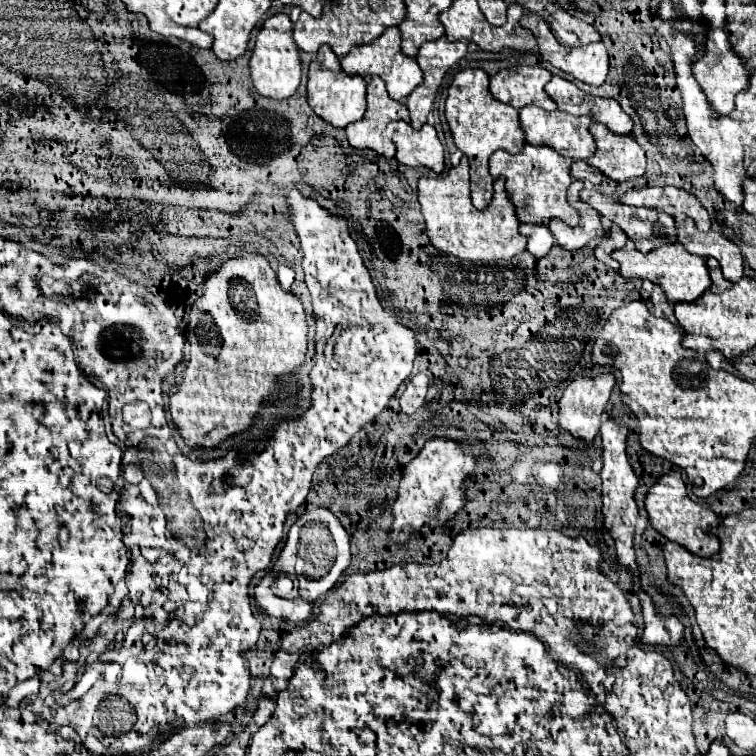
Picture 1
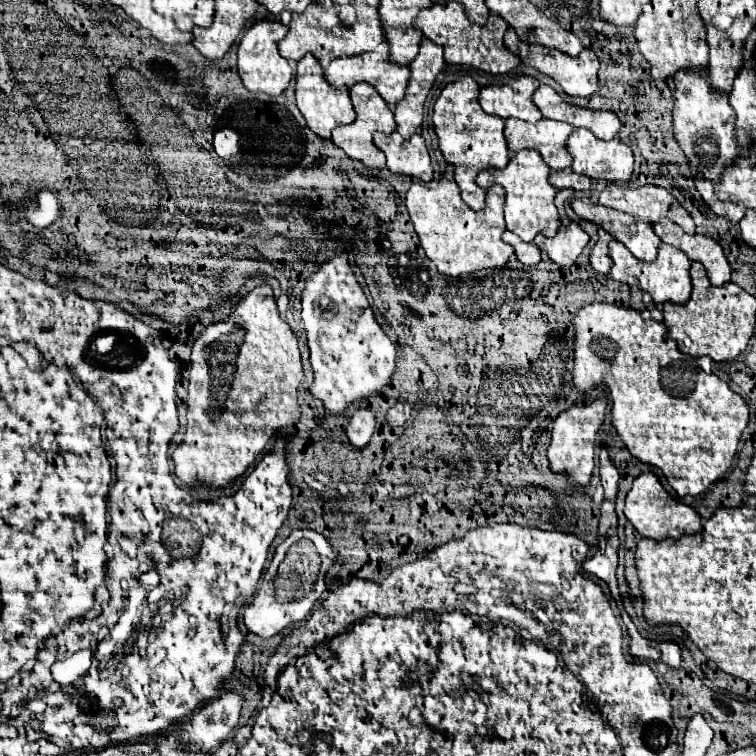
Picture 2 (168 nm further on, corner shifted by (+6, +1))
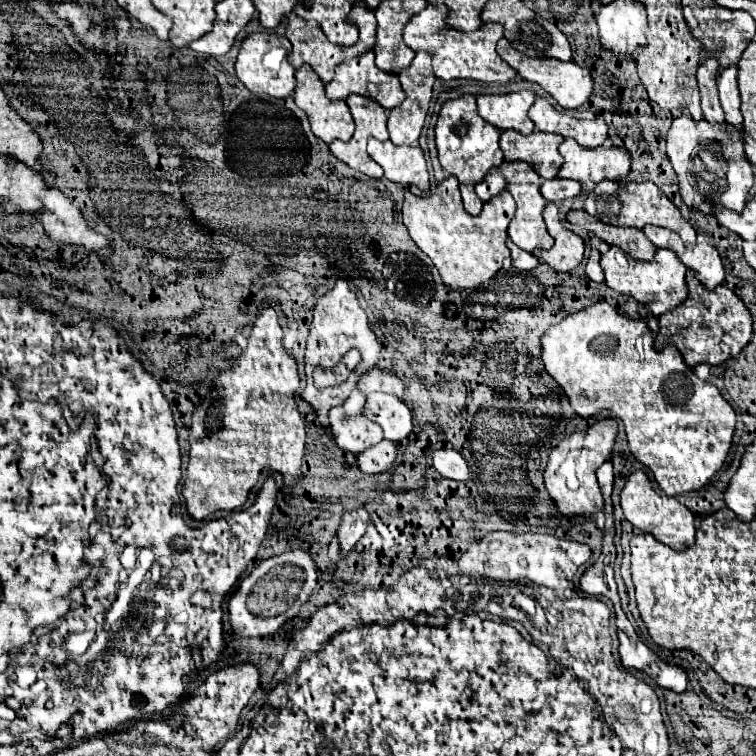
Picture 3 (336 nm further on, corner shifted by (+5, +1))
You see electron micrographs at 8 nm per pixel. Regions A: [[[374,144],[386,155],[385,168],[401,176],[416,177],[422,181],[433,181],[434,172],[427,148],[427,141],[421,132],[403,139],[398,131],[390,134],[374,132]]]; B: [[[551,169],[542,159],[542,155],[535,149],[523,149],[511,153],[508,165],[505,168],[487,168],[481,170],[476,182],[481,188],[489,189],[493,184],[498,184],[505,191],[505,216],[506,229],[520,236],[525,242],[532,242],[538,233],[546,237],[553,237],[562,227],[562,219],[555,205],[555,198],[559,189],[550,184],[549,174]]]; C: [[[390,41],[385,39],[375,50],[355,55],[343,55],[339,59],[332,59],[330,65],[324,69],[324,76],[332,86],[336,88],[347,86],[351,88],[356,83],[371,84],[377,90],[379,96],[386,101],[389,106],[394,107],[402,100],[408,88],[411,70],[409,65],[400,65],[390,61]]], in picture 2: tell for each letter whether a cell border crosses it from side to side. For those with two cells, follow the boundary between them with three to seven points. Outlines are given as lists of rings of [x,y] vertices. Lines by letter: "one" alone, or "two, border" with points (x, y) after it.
A: one
B: one
C: one

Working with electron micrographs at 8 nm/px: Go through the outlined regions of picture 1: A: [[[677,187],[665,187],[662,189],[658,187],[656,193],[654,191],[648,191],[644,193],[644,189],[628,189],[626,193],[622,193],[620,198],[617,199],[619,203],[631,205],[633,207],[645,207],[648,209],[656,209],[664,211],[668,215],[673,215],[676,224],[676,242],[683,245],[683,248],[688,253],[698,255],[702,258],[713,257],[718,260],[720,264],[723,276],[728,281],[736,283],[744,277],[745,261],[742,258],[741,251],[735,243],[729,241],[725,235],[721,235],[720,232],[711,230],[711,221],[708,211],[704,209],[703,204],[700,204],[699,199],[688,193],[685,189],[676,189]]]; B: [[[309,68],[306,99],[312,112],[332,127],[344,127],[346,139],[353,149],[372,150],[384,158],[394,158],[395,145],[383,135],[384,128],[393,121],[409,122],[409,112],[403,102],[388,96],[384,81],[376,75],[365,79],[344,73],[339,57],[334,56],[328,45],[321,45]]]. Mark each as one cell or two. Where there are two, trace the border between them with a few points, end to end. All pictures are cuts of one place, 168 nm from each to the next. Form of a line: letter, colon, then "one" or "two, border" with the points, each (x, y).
A: two, border (674, 216), (681, 212), (701, 230), (711, 230)
B: two, border (368, 79), (366, 82), (365, 113), (358, 120), (350, 122), (345, 128)

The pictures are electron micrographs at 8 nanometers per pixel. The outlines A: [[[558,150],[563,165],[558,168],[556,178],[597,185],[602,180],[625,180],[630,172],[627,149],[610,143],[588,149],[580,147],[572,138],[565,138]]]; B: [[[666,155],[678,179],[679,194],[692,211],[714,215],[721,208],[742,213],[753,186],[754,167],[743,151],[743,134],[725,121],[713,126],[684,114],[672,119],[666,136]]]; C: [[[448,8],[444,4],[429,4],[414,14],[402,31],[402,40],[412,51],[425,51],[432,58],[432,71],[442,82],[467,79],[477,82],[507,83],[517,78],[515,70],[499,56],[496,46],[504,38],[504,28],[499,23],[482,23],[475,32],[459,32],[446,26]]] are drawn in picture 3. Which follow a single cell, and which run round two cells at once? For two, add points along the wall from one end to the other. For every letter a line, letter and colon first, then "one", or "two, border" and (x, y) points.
A: one
B: one
C: one

